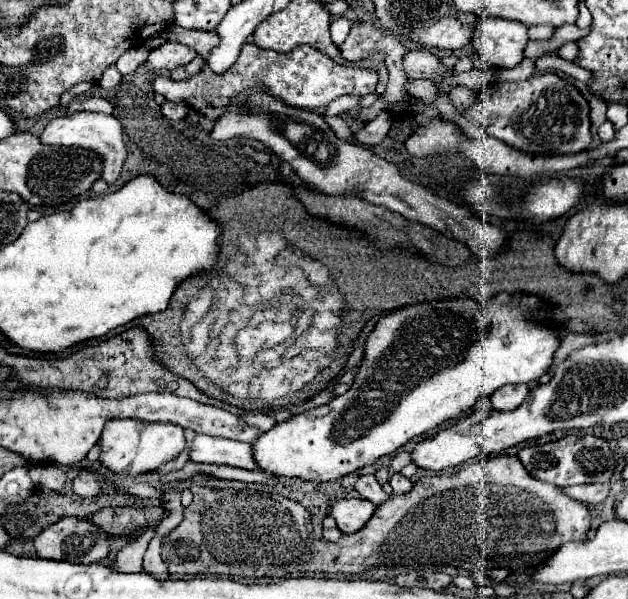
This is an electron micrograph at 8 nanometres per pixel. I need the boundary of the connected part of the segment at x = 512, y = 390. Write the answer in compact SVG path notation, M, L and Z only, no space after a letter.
M506 385L506 387L500 387L494 395L492 395L492 407L496 411L510 411L510 409L516 409L524 397L528 395L528 385Z

